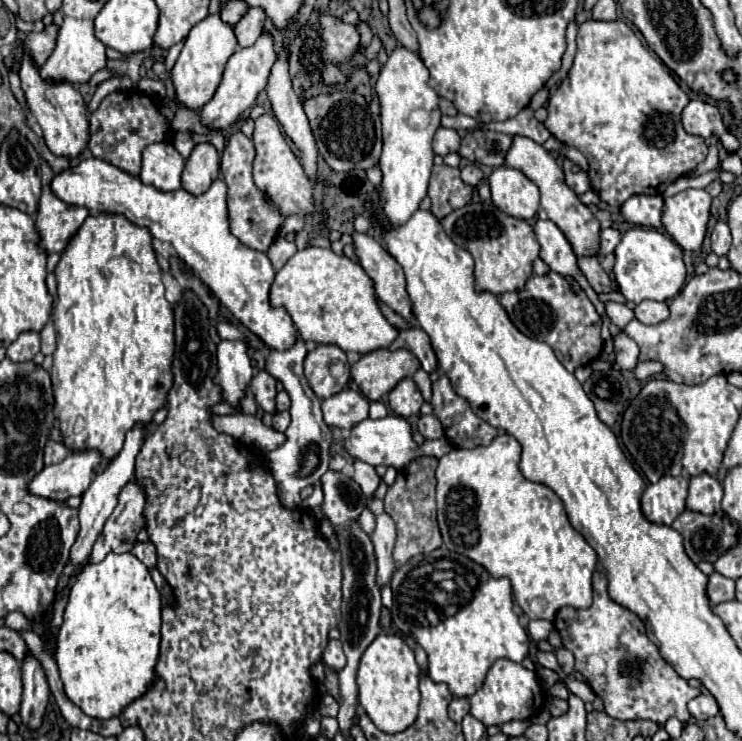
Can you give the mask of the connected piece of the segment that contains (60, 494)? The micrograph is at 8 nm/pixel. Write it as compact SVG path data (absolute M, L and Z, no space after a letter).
M95 449L73 451L61 463L47 465L29 483L29 491L39 497L49 497L57 501L73 495L83 495L103 461L103 455L99 455L99 451Z

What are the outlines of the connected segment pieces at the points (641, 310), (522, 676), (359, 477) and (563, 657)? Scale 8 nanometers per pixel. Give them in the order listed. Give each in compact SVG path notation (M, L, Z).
M643 301L635 307L635 317L645 325L657 325L669 317L669 307L661 301Z
M499 659L493 663L493 667L487 673L487 679L475 695L469 697L471 705L471 715L479 719L483 725L503 725L513 719L531 719L535 713L543 709L545 703L545 691L541 689L541 683L535 675L535 671L525 669L523 665L509 661L509 659Z
M355 461L355 475L353 475L353 479L361 485L361 489L365 491L367 497L371 497L373 491L377 489L377 485L381 483L381 477L377 475L375 467L367 465L363 461Z
M563 647L563 649L555 651L555 655L557 655L557 661L559 661L559 665L561 665L563 673L565 673L565 675L571 675L571 673L575 671L575 669L573 669L573 663L575 663L575 659L573 659L571 651L567 651L567 649Z

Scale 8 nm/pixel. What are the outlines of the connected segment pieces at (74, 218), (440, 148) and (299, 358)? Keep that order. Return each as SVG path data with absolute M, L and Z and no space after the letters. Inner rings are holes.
M47 161L41 163L41 179L43 179L43 195L39 199L35 229L39 235L39 247L43 247L47 255L51 255L61 253L65 249L67 241L81 227L89 211L85 207L67 205L51 193L47 181L53 179L53 169L49 167Z
M439 127L433 135L433 151L441 157L445 157L447 153L451 151L457 151L459 149L459 135L455 129L445 129L445 127Z
M301 339L287 349L287 351L271 351L271 355L265 361L265 371L271 373L277 381L285 385L285 391L291 397L291 425L287 427L285 435L287 441L279 449L269 453L269 469L277 481L277 493L287 509L299 509L303 499L301 499L301 489L307 485L319 483L321 475L329 469L329 451L331 451L331 429L323 421L321 413L321 399L311 391L305 375L303 375L303 359L307 351Z

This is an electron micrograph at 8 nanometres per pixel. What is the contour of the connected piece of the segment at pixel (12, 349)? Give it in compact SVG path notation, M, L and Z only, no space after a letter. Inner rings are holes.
M25 331L21 333L9 347L7 347L7 357L11 361L31 361L35 357L35 353L39 353L39 345L41 345L41 337L37 331Z

